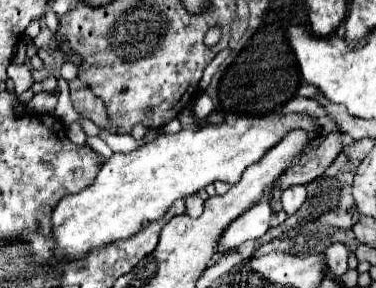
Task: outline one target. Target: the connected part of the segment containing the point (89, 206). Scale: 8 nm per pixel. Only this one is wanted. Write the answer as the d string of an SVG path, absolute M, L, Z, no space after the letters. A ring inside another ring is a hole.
M300 113L238 117L234 123L206 123L196 131L182 129L176 135L162 135L165 132L160 128L160 137L150 143L146 143L145 138L135 140L131 135L112 134L106 129L100 129L99 137L116 155L104 161L90 187L78 195L66 195L56 205L52 213L52 237L56 241L54 253L64 261L78 261L90 249L132 237L144 221L160 219L176 199L184 199L216 181L230 185L238 183L244 169L248 169L252 163L258 163L262 155L268 153L268 149L280 143L286 131L294 129L306 131L310 141L322 137L322 125L314 117Z

